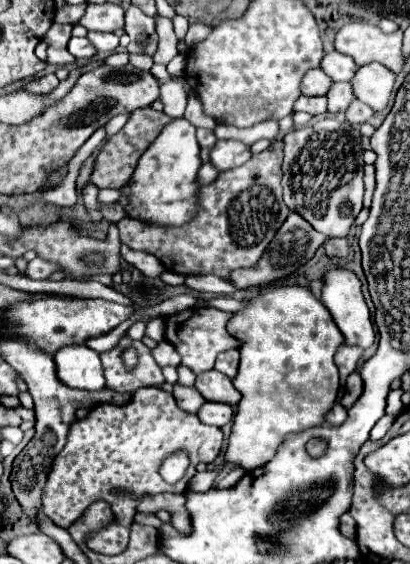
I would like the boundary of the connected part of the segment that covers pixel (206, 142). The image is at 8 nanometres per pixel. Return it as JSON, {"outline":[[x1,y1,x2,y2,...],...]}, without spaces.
{"outline":[[198,129,196,137,198,137,198,145,200,145,200,159,204,161,204,155,206,155,206,161,208,161,208,153,216,143,216,135,208,129]]}

